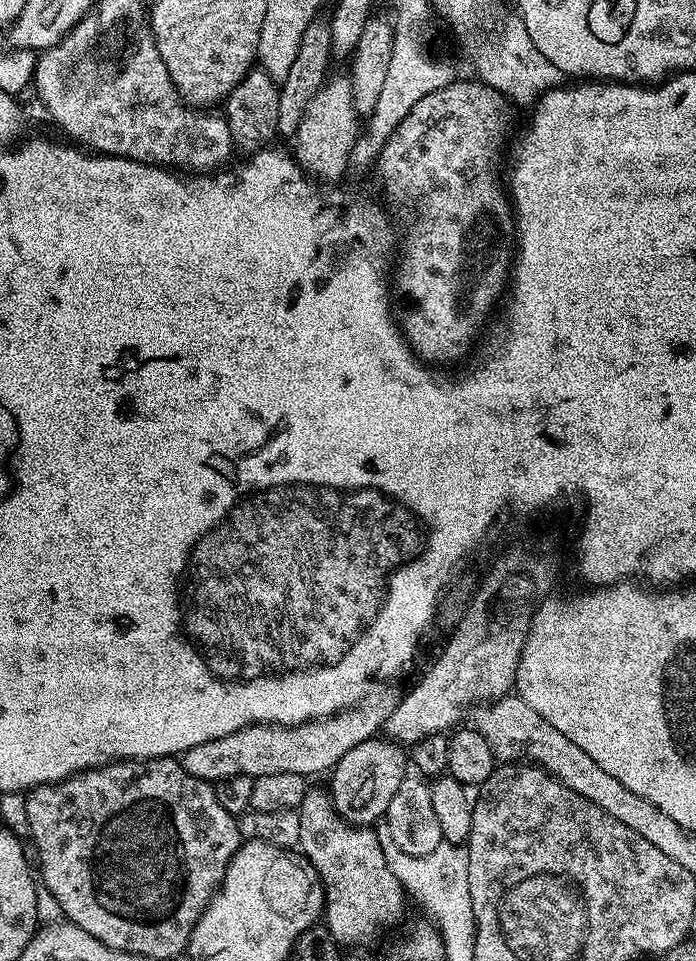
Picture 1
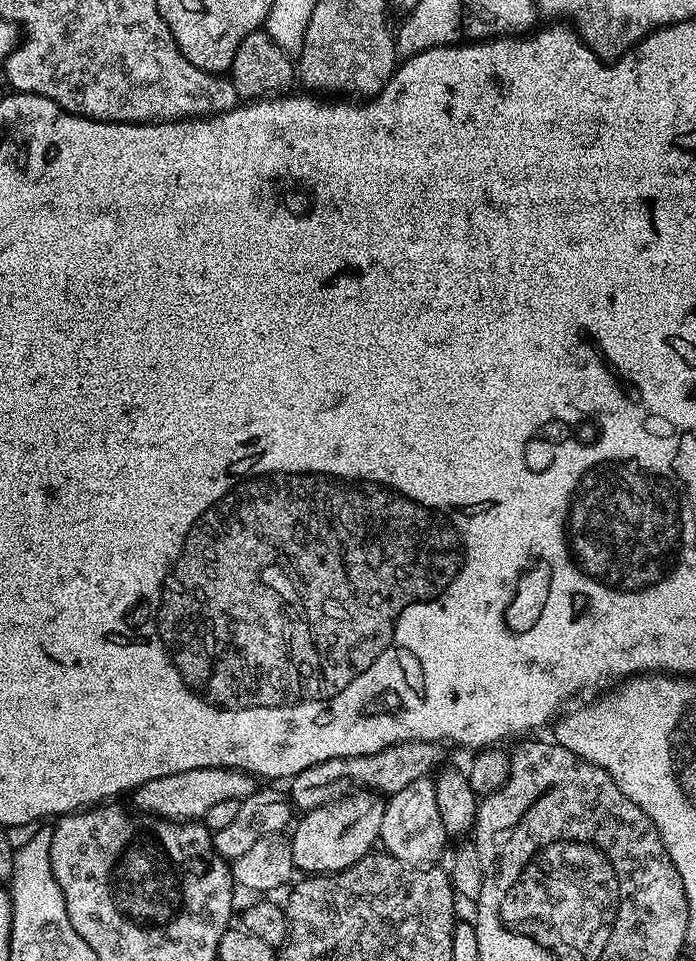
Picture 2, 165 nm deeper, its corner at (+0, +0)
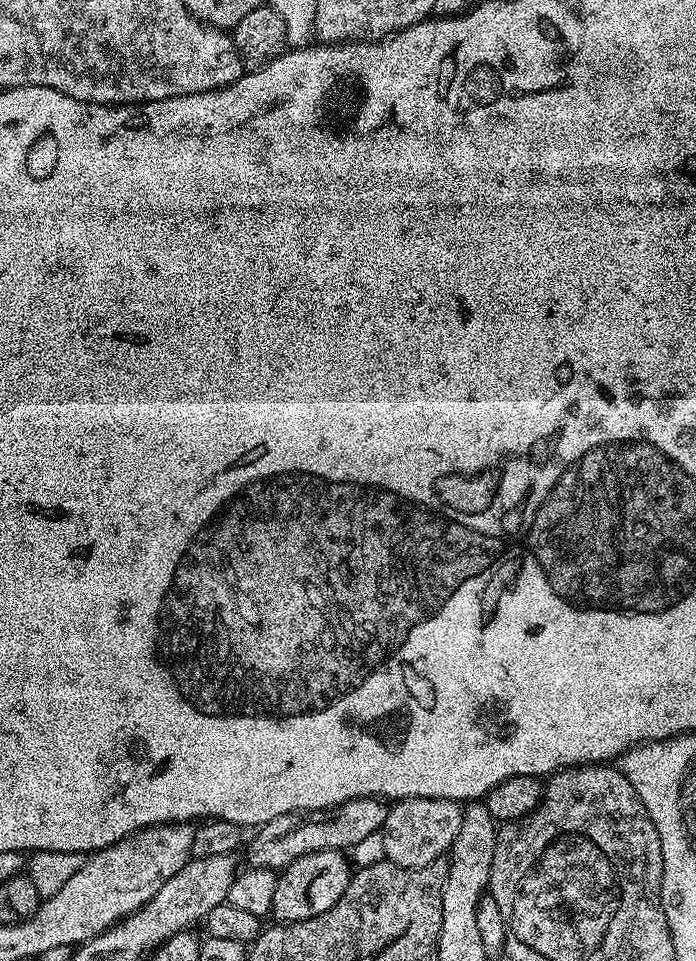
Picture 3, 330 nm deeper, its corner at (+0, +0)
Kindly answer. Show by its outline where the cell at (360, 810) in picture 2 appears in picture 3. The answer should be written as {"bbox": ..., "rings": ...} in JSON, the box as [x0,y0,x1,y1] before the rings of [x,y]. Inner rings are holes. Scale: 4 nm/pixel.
{"bbox":[271,850,352,924],"rings":[[[341,850],[315,852],[290,862],[276,877],[271,919],[293,924],[299,920],[309,920],[318,914],[326,914],[326,910],[330,910],[330,906],[342,898],[352,874],[349,857]]]}

